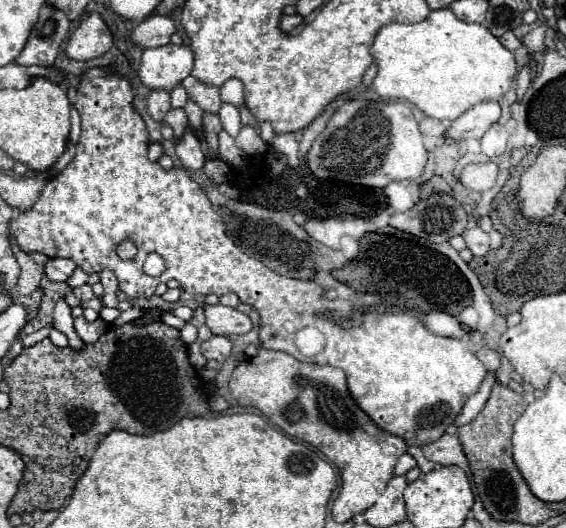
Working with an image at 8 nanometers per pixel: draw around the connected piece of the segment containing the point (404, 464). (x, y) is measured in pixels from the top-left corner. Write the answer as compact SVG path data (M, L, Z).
M403 454L401 458L399 458L399 462L395 464L395 474L407 474L411 468L415 466L415 460L413 460L413 456L411 454Z

